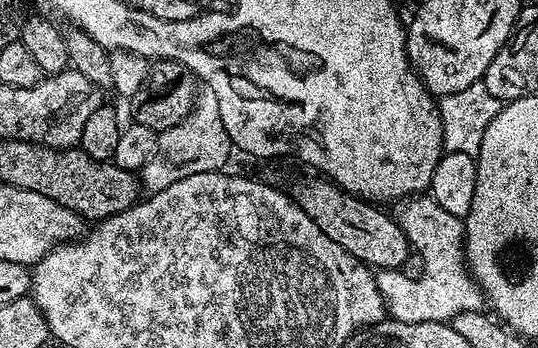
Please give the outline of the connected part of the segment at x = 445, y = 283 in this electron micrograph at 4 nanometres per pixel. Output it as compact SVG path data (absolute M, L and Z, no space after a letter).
M416 194L396 208L399 209L394 209L393 215L397 226L401 226L410 251L421 256L423 273L421 278L408 279L394 268L375 272L375 281L390 319L410 324L434 320L449 322L462 312L480 311L484 307L485 297L471 269L467 267L463 246L464 221L449 214L449 210L441 210L430 194Z

